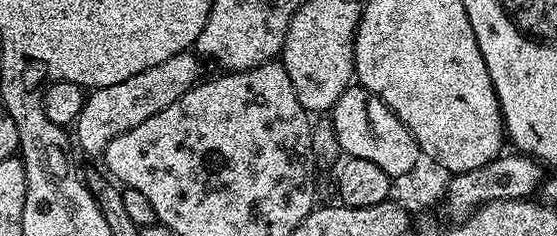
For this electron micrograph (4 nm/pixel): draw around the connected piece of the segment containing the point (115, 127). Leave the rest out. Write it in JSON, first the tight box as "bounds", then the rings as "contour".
{"bounds":[73,52,200,156],"contour":[[[191,52],[169,56],[169,60],[161,60],[161,64],[145,68],[145,72],[129,76],[129,80],[121,80],[121,84],[94,87],[87,94],[87,103],[81,108],[81,116],[73,127],[73,138],[78,149],[80,146],[87,154],[102,156],[107,145],[121,132],[137,128],[137,124],[149,120],[149,116],[157,116],[161,108],[169,108],[173,100],[181,100],[181,96],[185,96],[185,92],[200,81],[198,61],[200,59]]]}

